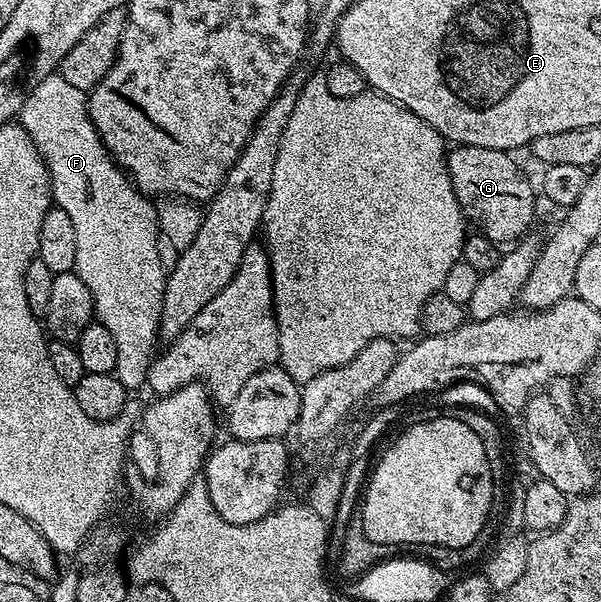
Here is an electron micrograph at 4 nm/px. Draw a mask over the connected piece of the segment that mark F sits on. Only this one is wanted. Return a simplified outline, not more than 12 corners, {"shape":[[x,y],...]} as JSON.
{"shape":[[50,74],[17,121],[77,236],[74,273],[135,392],[167,283],[157,206],[88,91]]}

